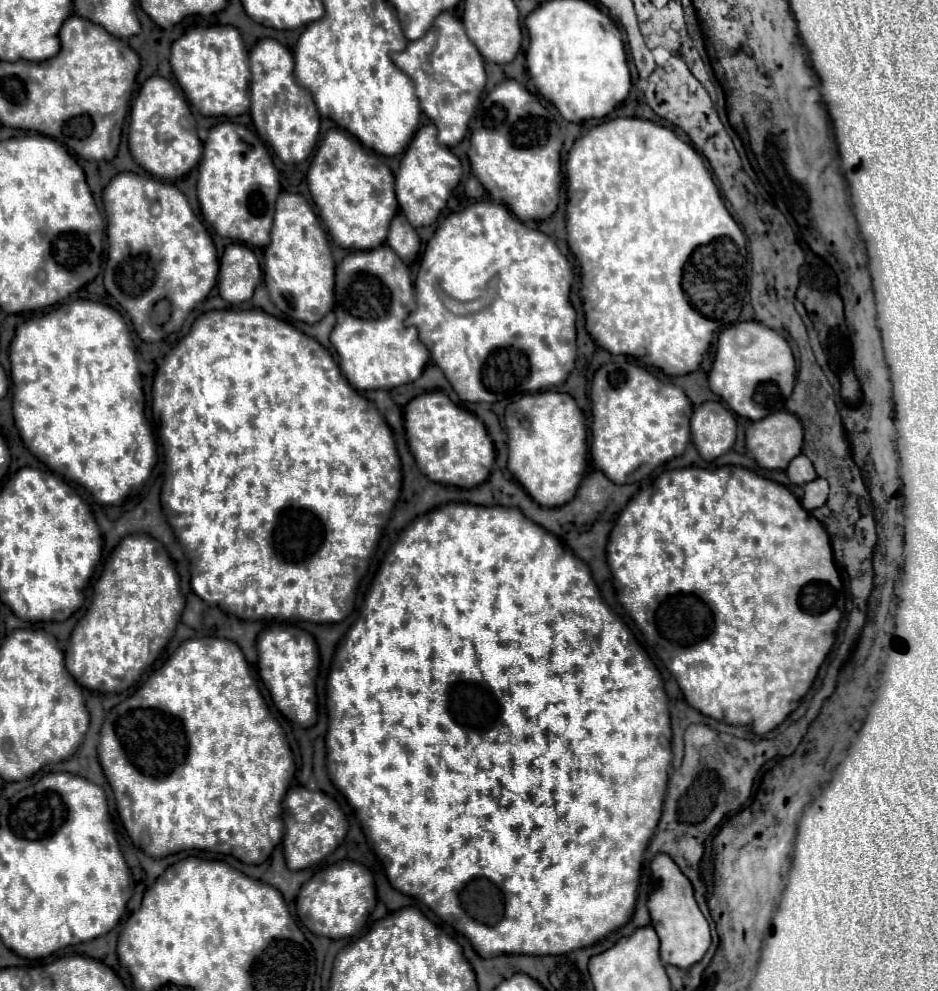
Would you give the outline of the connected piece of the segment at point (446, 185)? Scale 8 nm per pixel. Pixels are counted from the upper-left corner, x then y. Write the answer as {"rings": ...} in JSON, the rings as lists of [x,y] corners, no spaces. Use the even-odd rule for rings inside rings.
{"rings":[[[425,125],[421,127],[411,145],[407,147],[399,171],[395,175],[395,195],[399,201],[399,207],[403,211],[403,215],[407,217],[407,221],[411,221],[411,225],[415,227],[423,227],[423,225],[431,225],[439,211],[445,207],[451,191],[457,187],[461,179],[461,161],[459,161],[459,169],[457,169],[457,157],[447,149],[441,147],[437,143],[437,129],[435,125]]]}

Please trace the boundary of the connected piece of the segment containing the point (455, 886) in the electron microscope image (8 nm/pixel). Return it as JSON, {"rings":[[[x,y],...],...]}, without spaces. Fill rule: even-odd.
{"rings":[[[447,503],[439,509],[433,509],[417,519],[413,519],[399,535],[393,549],[385,555],[381,567],[366,596],[359,620],[351,627],[351,631],[345,635],[343,643],[337,649],[335,663],[329,673],[327,683],[327,711],[329,711],[329,729],[327,729],[327,771],[335,787],[347,797],[349,805],[357,811],[357,817],[366,838],[371,843],[372,849],[381,859],[386,871],[387,879],[391,887],[397,891],[421,899],[433,913],[449,923],[453,923],[473,945],[475,953],[481,957],[493,957],[499,953],[507,955],[559,955],[569,953],[579,947],[593,945],[607,933],[615,931],[617,927],[625,925],[633,907],[635,907],[635,893],[637,893],[637,879],[643,863],[643,851],[649,845],[649,839],[655,831],[655,825],[661,817],[661,805],[665,797],[665,779],[669,777],[669,765],[671,765],[671,733],[667,733],[667,747],[665,747],[665,721],[669,727],[669,699],[661,681],[659,671],[653,667],[649,657],[643,653],[641,645],[633,637],[633,633],[625,627],[625,623],[611,611],[601,599],[601,593],[597,591],[589,567],[577,559],[571,549],[565,549],[565,545],[555,537],[553,533],[545,531],[541,525],[529,521],[519,509],[509,507],[481,507],[471,503]]]}

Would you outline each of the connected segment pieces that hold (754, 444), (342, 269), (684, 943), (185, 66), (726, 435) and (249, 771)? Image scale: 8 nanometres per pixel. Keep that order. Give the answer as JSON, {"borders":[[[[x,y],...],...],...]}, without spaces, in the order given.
{"borders":[[[[787,411],[771,413],[771,417],[763,417],[763,419],[751,423],[747,427],[745,445],[751,451],[751,455],[755,457],[755,461],[761,463],[761,467],[765,467],[765,469],[787,469],[789,461],[801,453],[803,429],[801,429],[801,423],[795,415],[791,415]]],[[[381,245],[371,251],[353,251],[349,253],[335,271],[335,315],[337,323],[331,331],[331,343],[339,353],[339,367],[345,373],[347,381],[357,391],[371,391],[371,389],[393,389],[405,383],[415,381],[427,361],[429,353],[419,341],[419,331],[415,327],[405,327],[405,317],[415,309],[413,285],[405,265],[399,257],[387,247]]],[[[665,853],[655,855],[649,863],[649,871],[653,873],[655,885],[649,893],[647,909],[651,915],[651,925],[661,941],[661,961],[687,969],[693,963],[697,963],[711,945],[709,923],[695,903],[689,879],[679,871],[679,867],[671,861],[671,857],[667,857]]],[[[231,25],[191,27],[171,45],[171,67],[189,103],[207,117],[237,117],[249,109],[249,61],[241,35]]],[[[707,401],[691,415],[691,437],[705,461],[727,453],[735,443],[735,433],[735,419],[719,401]]],[[[229,639],[183,641],[159,671],[107,713],[97,753],[113,787],[119,817],[135,847],[149,857],[203,849],[259,865],[281,843],[282,801],[295,775],[293,755],[281,725],[271,715],[251,677],[249,663],[237,643]]]]}

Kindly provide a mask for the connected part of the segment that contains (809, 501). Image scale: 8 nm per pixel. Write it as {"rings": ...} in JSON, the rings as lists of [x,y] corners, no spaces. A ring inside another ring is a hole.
{"rings":[[[817,477],[815,481],[811,481],[811,483],[805,485],[803,507],[805,507],[807,511],[813,511],[813,509],[825,505],[825,501],[827,501],[827,493],[829,493],[829,485],[827,485],[827,481],[821,479],[821,477]]]}

